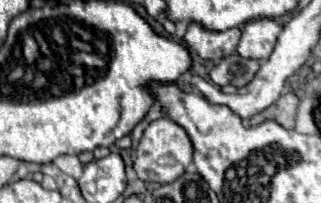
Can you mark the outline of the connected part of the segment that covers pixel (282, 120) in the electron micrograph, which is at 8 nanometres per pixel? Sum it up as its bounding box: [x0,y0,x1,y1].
[248,94,298,128]

